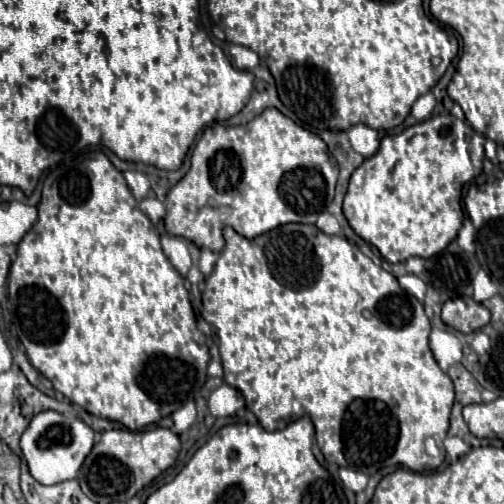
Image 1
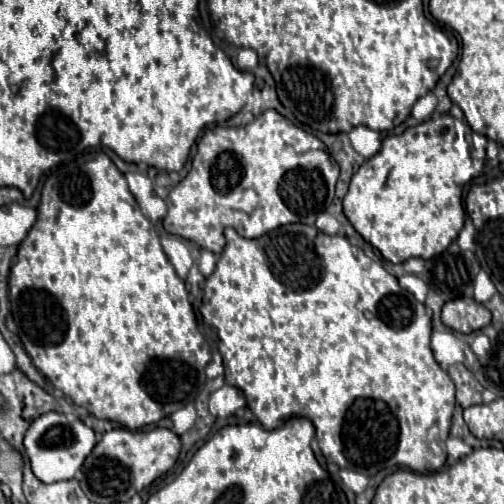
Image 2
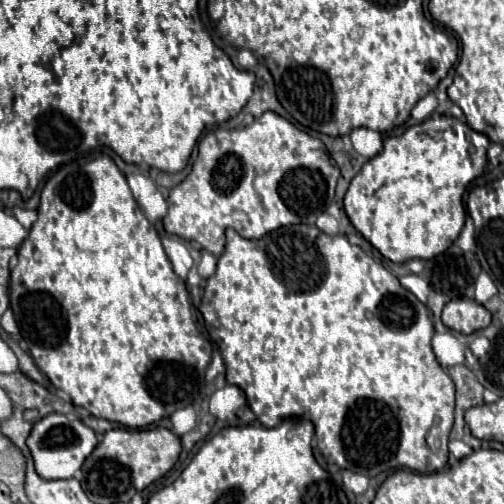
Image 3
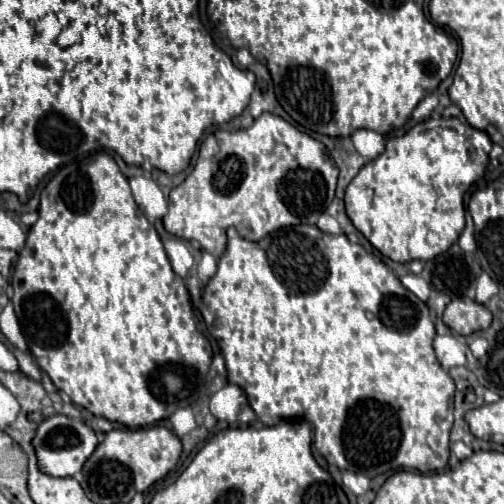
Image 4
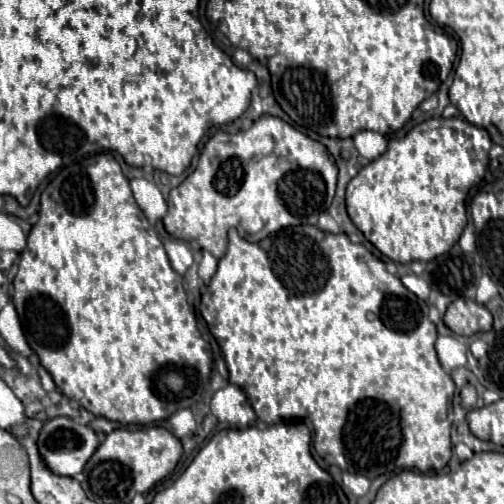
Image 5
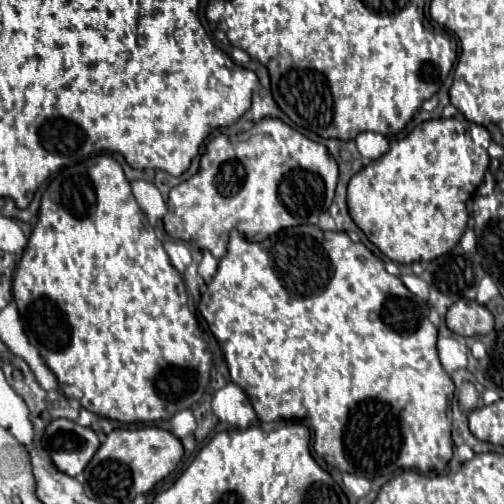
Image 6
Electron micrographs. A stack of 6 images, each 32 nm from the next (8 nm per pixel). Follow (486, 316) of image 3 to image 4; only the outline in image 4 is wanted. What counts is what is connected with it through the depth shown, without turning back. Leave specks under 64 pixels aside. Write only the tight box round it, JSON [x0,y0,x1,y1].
[442,298,492,336]

